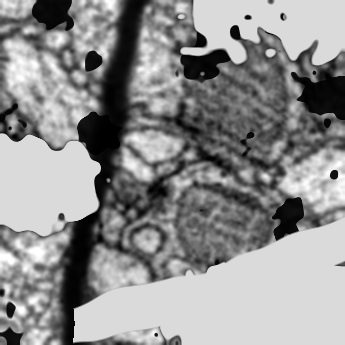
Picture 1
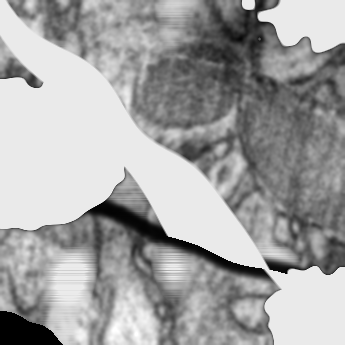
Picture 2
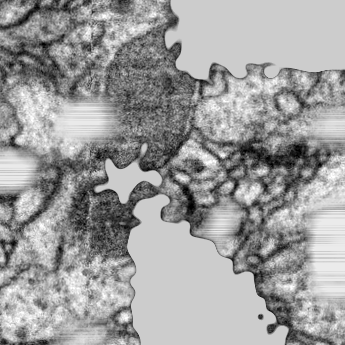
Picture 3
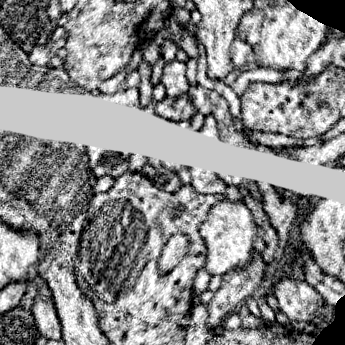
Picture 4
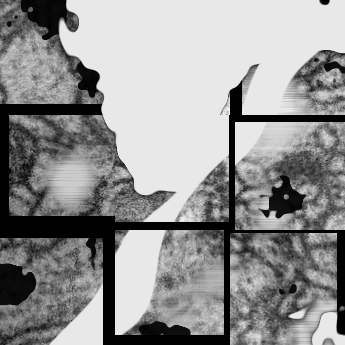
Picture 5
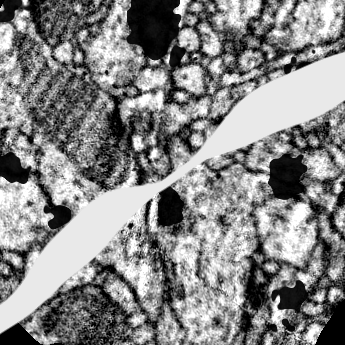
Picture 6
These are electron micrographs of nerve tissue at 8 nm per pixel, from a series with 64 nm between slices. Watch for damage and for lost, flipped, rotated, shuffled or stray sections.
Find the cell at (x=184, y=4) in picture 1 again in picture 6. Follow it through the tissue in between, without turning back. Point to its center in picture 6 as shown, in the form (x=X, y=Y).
(x=63, y=50)

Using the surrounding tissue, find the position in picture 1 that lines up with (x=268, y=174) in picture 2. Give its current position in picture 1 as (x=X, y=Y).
(x=206, y=113)

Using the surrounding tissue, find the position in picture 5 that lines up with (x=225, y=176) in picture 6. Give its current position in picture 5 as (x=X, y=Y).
(x=202, y=246)

